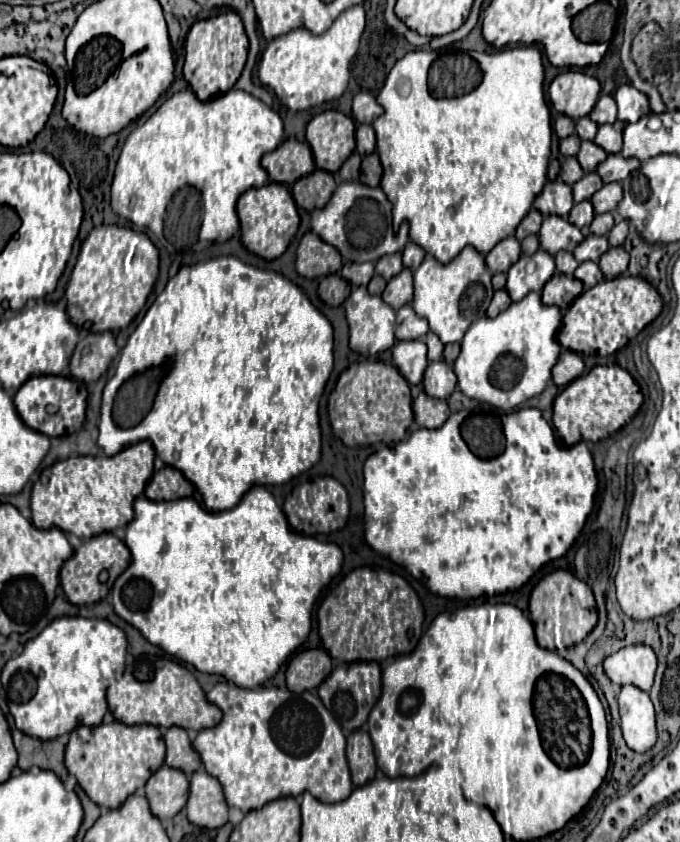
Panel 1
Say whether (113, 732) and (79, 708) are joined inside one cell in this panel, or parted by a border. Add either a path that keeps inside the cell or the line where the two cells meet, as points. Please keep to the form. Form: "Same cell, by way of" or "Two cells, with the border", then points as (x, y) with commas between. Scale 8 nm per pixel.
Two cells, with the border (68, 736), (78, 725), (97, 727), (98, 725), (101, 725), (103, 723)

